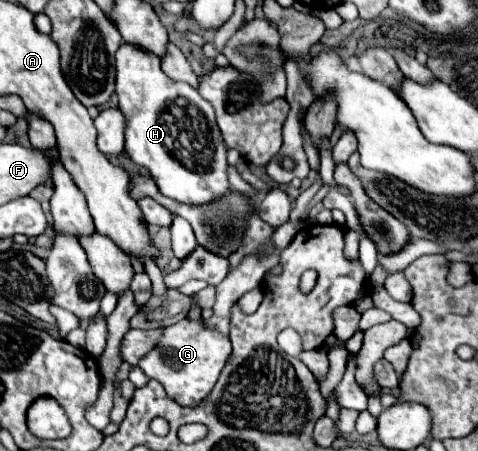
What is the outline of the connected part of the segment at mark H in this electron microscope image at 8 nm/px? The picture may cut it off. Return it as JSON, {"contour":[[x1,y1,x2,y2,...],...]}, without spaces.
{"contour":[[122,44,116,52,116,94,126,116,126,154,134,164,140,164,150,172,164,196,190,206,208,206,232,192,226,172,228,146,224,144,216,124,212,104,208,104,208,100,204,100,196,88,170,80,162,72,158,56,152,56,150,52,144,52,132,44]]}

